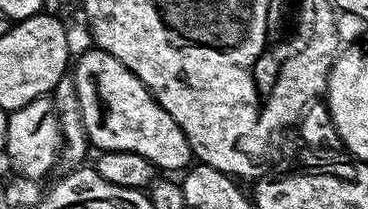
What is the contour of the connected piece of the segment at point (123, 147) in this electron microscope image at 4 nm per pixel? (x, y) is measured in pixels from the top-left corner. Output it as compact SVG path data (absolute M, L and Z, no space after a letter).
M89 47L80 58L75 58L70 80L76 88L82 123L93 146L100 151L122 151L150 159L157 170L184 169L193 164L192 148L182 135L182 127L166 115L166 111L152 94L114 55Z

